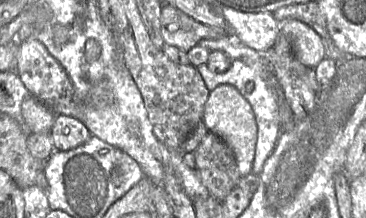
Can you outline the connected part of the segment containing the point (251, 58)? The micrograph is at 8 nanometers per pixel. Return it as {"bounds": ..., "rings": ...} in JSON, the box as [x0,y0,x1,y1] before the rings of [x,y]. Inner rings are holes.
{"bounds":[197,35,282,175],"rings":[[[224,35],[217,39],[203,39],[198,44],[210,51],[223,51],[231,59],[230,68],[220,74],[213,73],[208,68],[207,64],[202,64],[198,66],[197,69],[210,91],[214,90],[219,85],[230,84],[236,87],[244,98],[251,104],[258,129],[255,157],[251,173],[259,175],[266,159],[274,150],[282,133],[276,89],[273,86],[270,86],[266,79],[267,74],[272,72],[273,67],[267,62],[265,53],[258,52],[257,50],[246,46],[236,35]]]}

